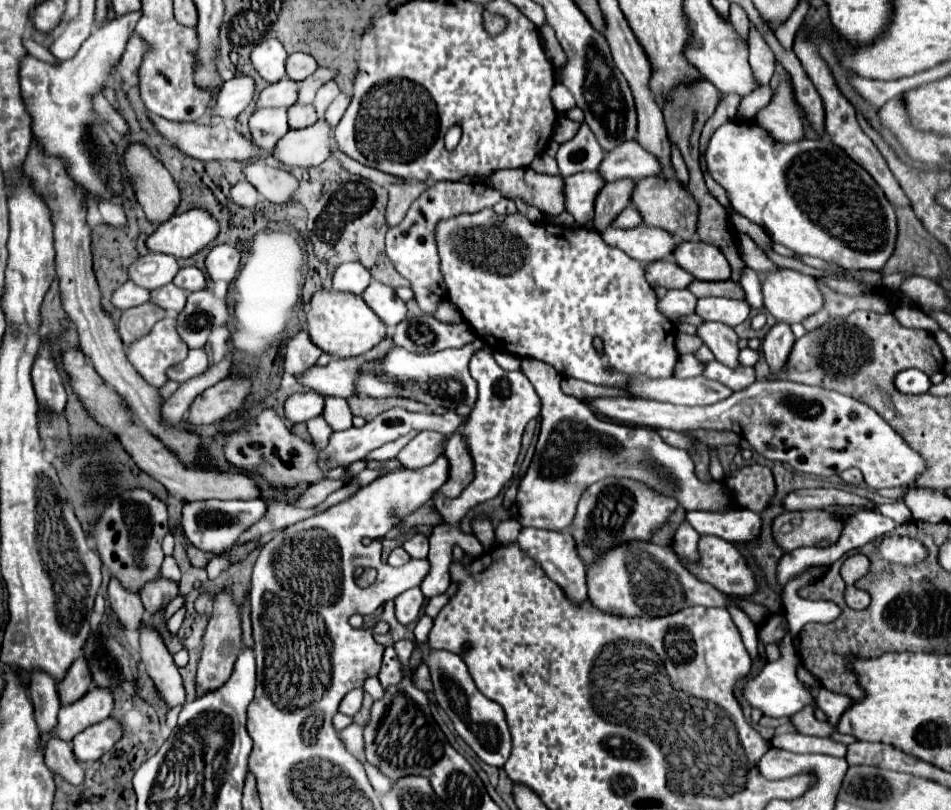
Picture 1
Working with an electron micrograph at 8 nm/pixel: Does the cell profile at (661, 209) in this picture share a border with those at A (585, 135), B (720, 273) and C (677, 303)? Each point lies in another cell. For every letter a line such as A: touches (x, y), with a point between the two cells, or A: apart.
A: apart
B: touches (687, 240)
C: apart

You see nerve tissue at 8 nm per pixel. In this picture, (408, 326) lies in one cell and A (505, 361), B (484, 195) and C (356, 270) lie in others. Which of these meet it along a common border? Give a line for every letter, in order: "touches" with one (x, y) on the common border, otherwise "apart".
A: apart
B: touches (426, 314)
C: apart

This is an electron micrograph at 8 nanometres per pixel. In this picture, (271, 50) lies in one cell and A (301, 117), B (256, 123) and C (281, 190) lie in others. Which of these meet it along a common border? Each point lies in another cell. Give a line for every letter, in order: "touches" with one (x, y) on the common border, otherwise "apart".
A: apart
B: apart
C: apart

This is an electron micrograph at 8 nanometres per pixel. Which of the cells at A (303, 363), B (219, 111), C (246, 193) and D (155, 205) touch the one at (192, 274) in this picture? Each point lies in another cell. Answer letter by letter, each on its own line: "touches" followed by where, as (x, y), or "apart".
A: apart
B: apart
C: apart
D: apart

